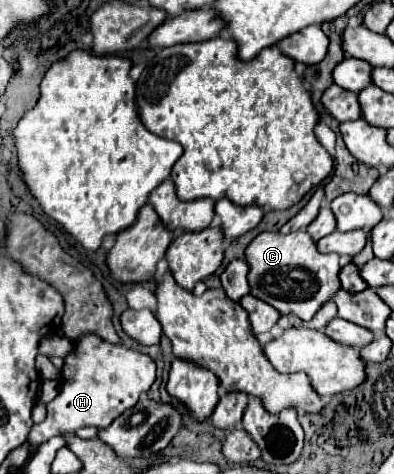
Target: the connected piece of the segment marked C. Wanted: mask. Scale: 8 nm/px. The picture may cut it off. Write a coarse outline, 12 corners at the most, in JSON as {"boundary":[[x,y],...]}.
{"boundary":[[305,230],[247,246],[251,294],[307,322],[339,290],[339,254]]}

